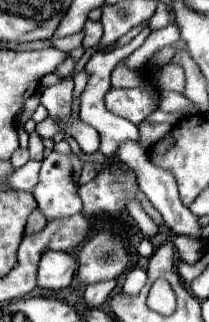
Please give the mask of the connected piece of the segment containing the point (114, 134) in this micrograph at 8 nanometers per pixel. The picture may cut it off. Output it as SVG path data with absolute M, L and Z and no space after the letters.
M145 26L129 44L119 46L119 48L115 48L115 50L111 50L111 52L96 52L84 67L89 78L87 78L87 85L80 97L79 116L81 120L85 120L85 122L91 124L93 128L97 128L97 132L99 132L99 136L101 136L101 148L99 148L99 152L105 154L105 156L113 156L115 150L117 150L117 146L119 146L123 140L139 140L139 130L137 130L137 126L135 126L133 122L129 122L129 120L123 118L123 116L115 116L113 112L107 110L107 106L105 106L105 94L107 94L109 88L111 88L111 80L109 80L109 78L111 78L113 68L119 64L119 60L123 60L123 58L127 58L129 54L133 54L133 52L145 42L145 38L149 36L149 32L151 32L151 28Z

